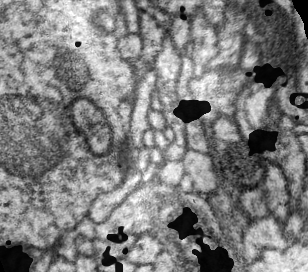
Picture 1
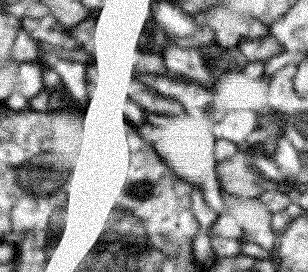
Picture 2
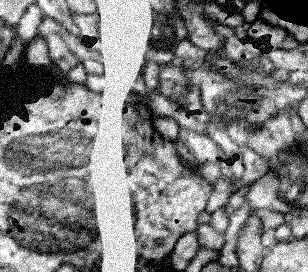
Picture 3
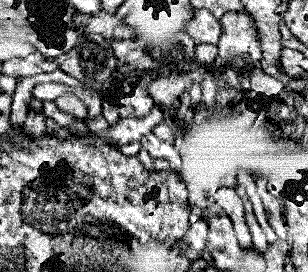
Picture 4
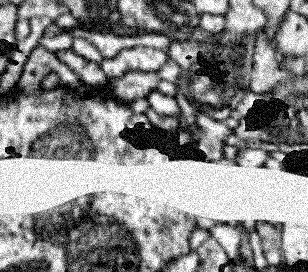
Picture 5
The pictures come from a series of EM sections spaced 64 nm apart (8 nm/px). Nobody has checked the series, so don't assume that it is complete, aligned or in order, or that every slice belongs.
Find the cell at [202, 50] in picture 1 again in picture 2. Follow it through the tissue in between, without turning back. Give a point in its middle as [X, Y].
[47, 30]

